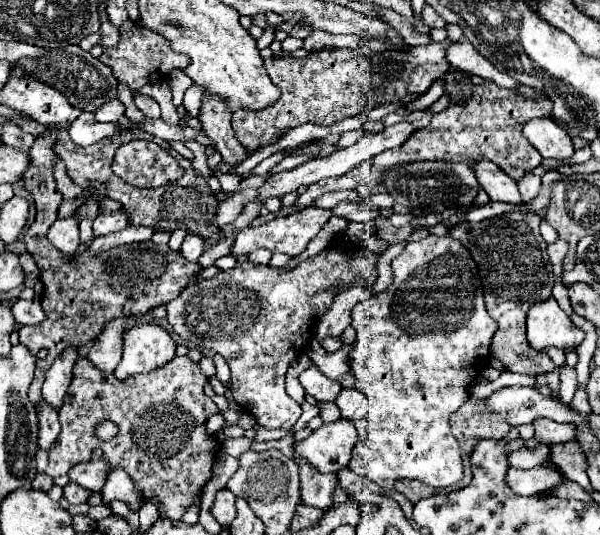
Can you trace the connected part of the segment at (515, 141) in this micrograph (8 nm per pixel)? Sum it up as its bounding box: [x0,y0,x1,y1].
[249,81,553,225]

